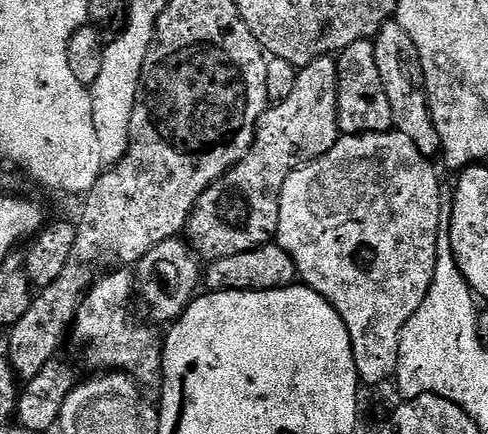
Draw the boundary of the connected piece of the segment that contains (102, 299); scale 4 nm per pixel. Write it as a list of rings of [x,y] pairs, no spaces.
[[[117,269],[110,275],[96,280],[77,308],[71,326],[71,335],[81,343],[89,343],[89,363],[97,369],[112,369],[130,376],[142,392],[160,392],[162,340],[152,331],[154,328],[140,327],[129,308],[135,299],[135,279],[128,270]]]

